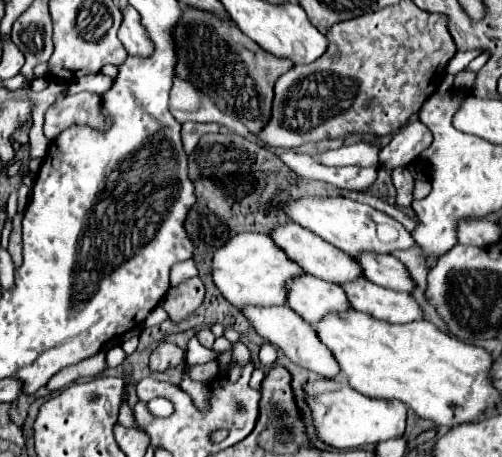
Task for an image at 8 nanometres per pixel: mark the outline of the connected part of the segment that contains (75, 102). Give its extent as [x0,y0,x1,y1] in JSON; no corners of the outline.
[45,92,105,140]

